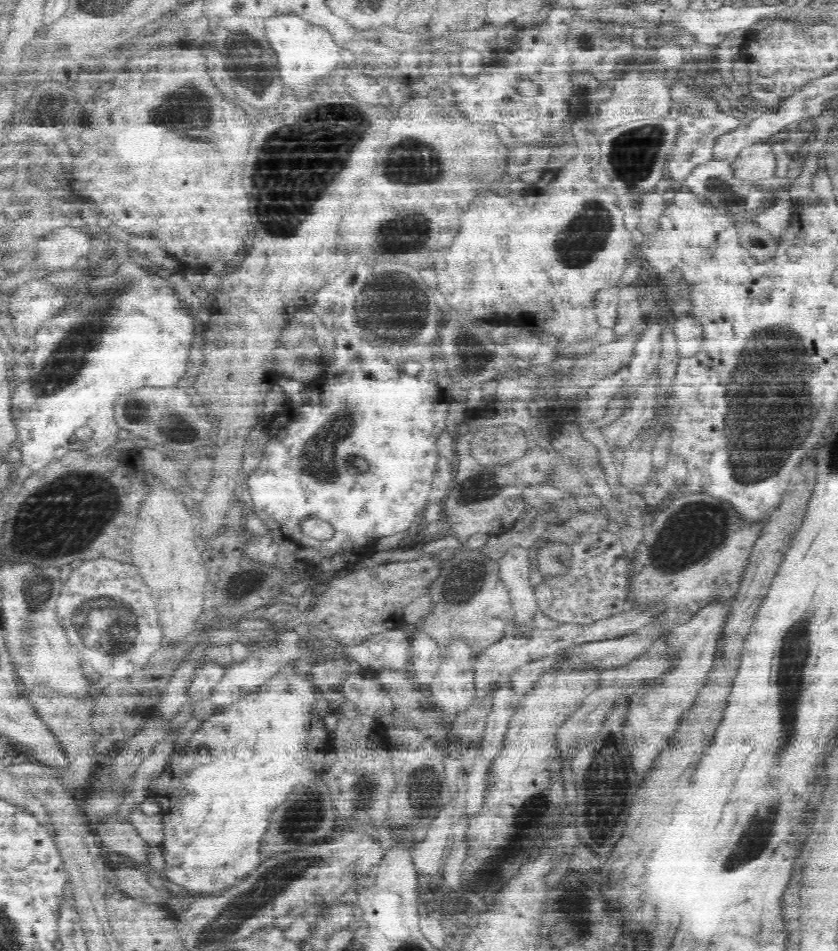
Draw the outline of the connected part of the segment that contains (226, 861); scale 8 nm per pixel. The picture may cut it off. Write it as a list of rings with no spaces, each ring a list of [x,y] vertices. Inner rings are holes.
[[[298,656],[286,664],[278,664],[280,668],[272,672],[272,676],[266,678],[262,684],[254,686],[254,692],[242,695],[240,700],[234,700],[234,704],[226,704],[221,710],[215,710],[198,730],[200,742],[192,744],[192,752],[198,752],[194,760],[188,760],[190,752],[180,755],[182,758],[175,755],[175,759],[170,760],[159,777],[151,780],[148,795],[154,796],[160,806],[168,802],[166,812],[170,818],[166,818],[164,822],[164,850],[168,854],[167,878],[174,882],[174,886],[186,886],[192,894],[210,894],[235,886],[246,878],[264,857],[260,840],[263,840],[274,808],[286,800],[296,784],[316,774],[316,766],[308,760],[308,750],[302,750],[302,746],[322,746],[328,738],[324,718],[314,714],[314,704],[328,696],[328,700],[335,700],[340,708],[340,702],[346,702],[346,699],[339,689],[330,688],[324,693],[318,691],[310,672],[300,674],[296,671],[296,660]]]

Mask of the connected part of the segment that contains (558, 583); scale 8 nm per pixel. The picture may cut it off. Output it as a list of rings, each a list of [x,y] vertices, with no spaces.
[[[602,527],[596,532],[579,535],[570,545],[573,556],[571,571],[561,577],[544,580],[534,590],[541,612],[560,623],[591,624],[624,611],[627,563],[623,559],[625,552],[619,534],[609,533]]]

